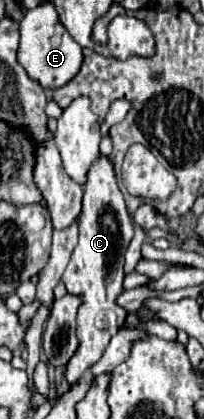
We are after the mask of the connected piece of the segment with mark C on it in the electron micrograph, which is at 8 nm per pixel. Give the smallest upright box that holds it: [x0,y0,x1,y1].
[63,155,133,383]

